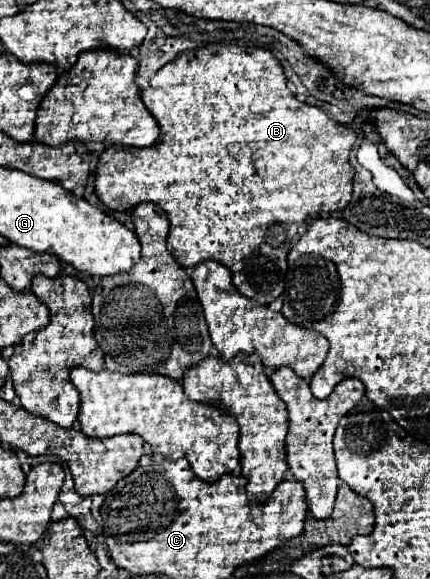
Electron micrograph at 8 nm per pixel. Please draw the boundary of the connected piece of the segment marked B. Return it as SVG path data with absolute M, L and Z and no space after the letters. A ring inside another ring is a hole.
M207 44L197 50L181 52L175 60L165 64L149 82L147 88L141 90L141 100L147 104L149 112L155 116L159 124L159 140L153 148L125 148L125 146L107 146L103 154L99 156L99 164L95 168L95 194L97 198L109 208L117 212L133 210L139 202L153 202L159 208L163 208L169 216L171 230L169 230L169 252L171 256L183 266L197 266L203 260L217 260L225 264L233 274L235 288L259 304L267 306L271 300L275 300L283 292L285 272L287 272L287 254L291 246L295 244L299 226L317 212L335 212L343 210L351 200L351 164L349 164L349 152L355 144L355 132L335 120L331 120L321 108L299 102L287 88L287 80L283 74L283 66L279 60L265 48L247 48L237 44Z

